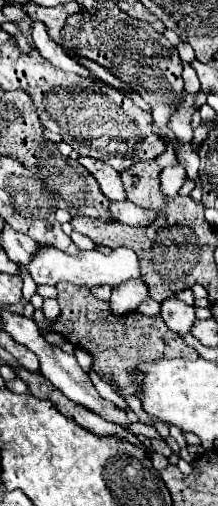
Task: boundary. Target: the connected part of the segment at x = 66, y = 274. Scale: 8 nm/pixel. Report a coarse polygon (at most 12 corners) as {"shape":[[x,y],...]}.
{"shape":[[41,247],[27,271],[37,285],[109,285],[141,279],[129,247],[69,257]]}

